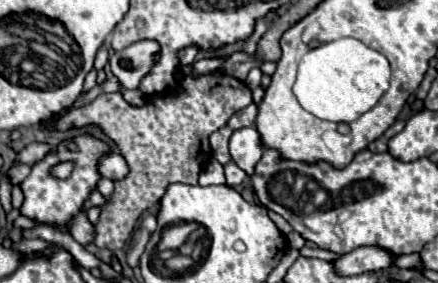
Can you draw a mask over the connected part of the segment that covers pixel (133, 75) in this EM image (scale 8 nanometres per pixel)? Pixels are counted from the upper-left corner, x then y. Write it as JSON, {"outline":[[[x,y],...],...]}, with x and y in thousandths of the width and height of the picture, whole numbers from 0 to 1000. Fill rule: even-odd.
{"outline":[[[322,141],[285,177],[267,184],[249,226],[258,269],[290,311],[313,318],[322,283],[349,247],[358,226],[358,198],[368,191],[368,163],[354,141]]]}

